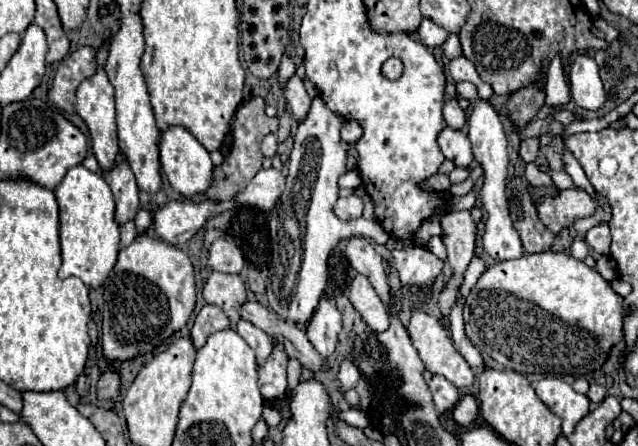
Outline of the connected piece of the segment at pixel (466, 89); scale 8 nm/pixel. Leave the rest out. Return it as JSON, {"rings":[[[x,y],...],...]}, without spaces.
{"rings":[[[464,81],[464,83],[456,83],[456,93],[458,93],[458,97],[456,97],[458,105],[462,107],[462,111],[468,111],[468,105],[470,105],[472,99],[476,99],[478,91],[476,91],[476,87],[472,83]]]}

